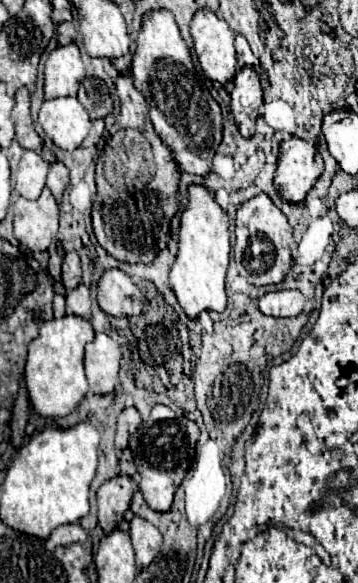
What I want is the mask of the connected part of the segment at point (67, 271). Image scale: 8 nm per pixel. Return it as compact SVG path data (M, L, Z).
M67 252L63 258L63 284L67 290L81 284L81 262L77 252Z

